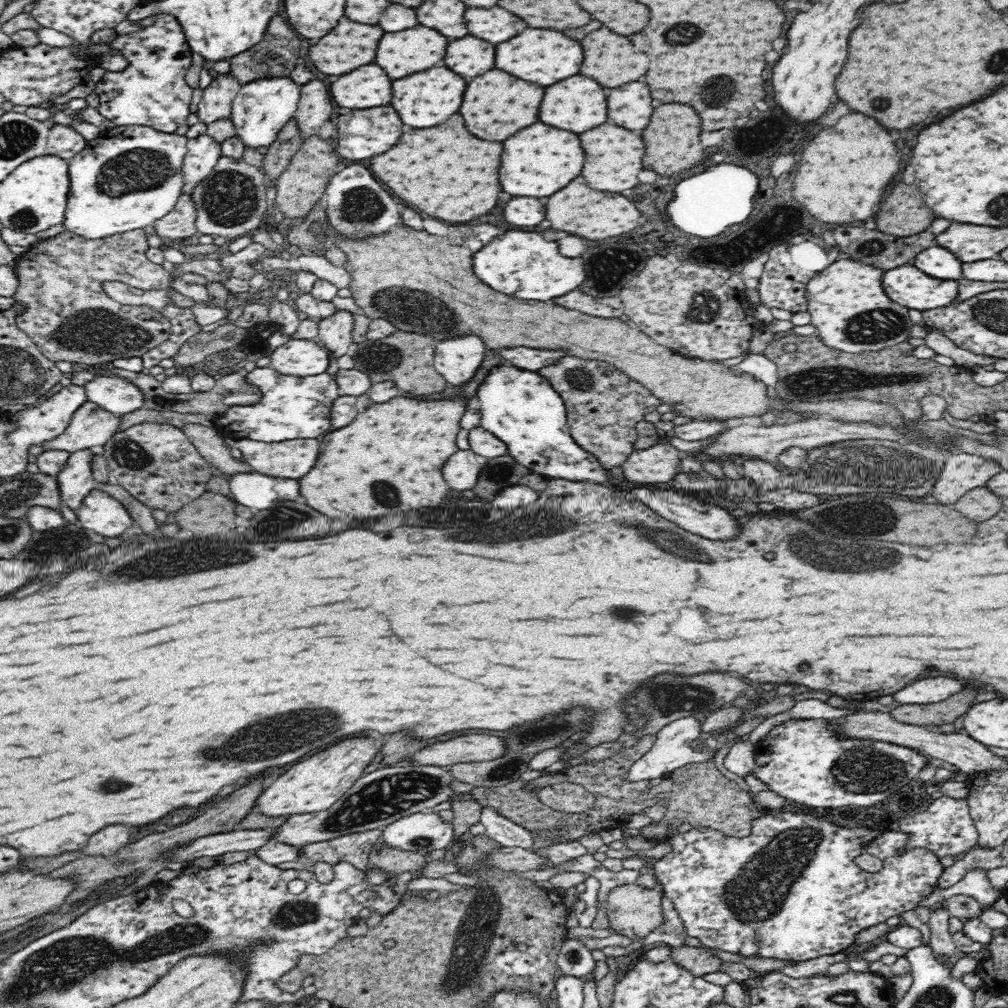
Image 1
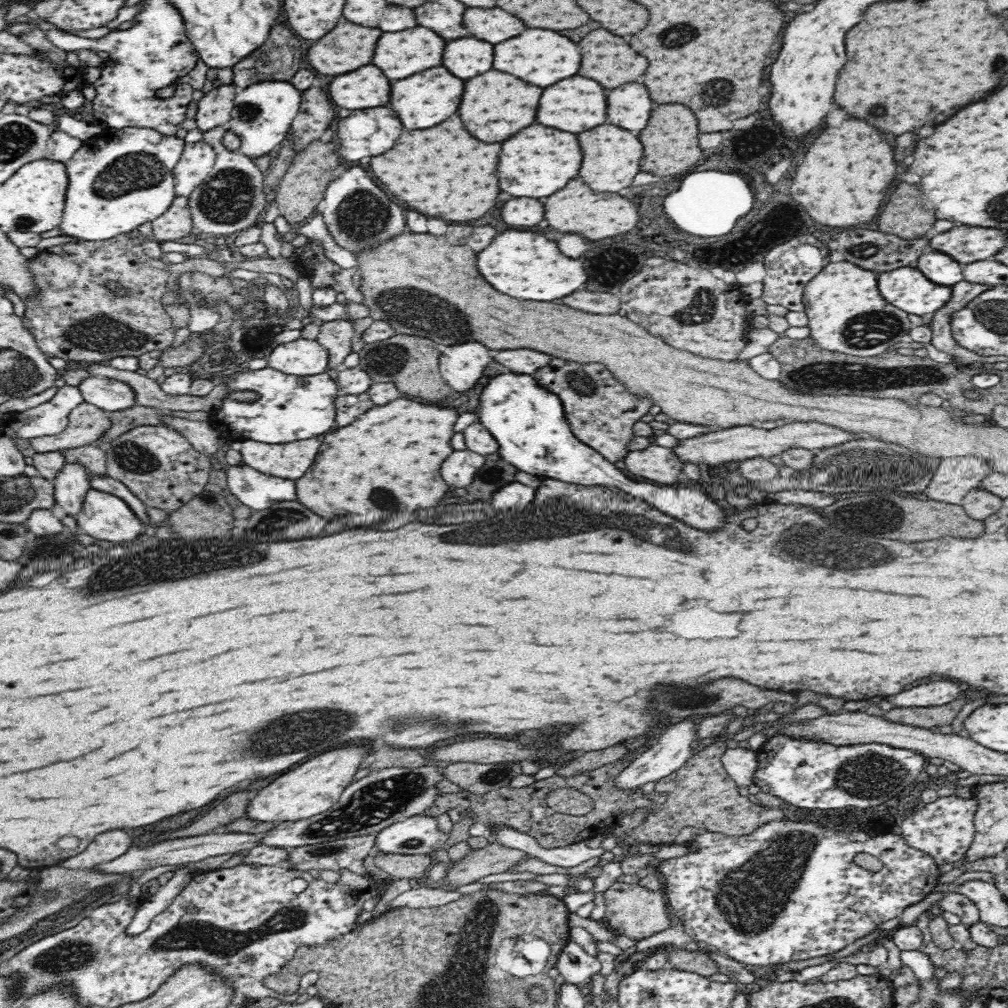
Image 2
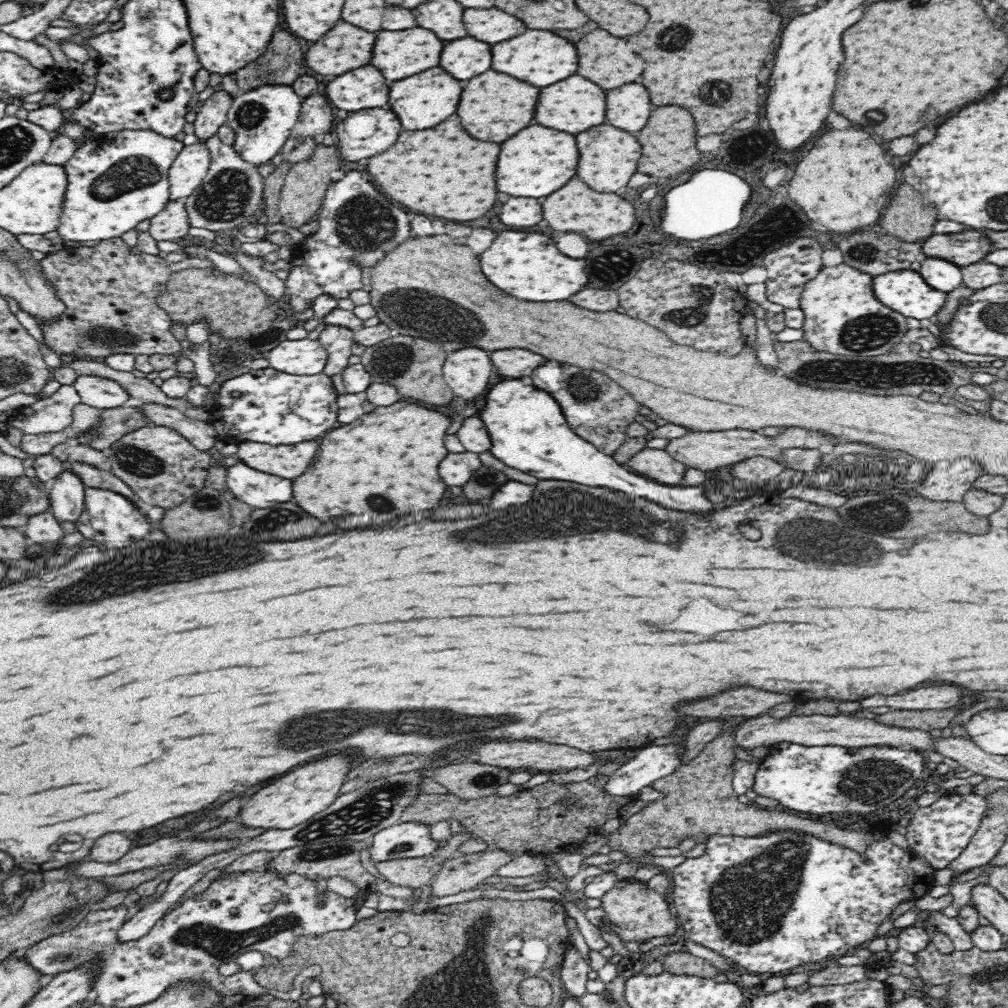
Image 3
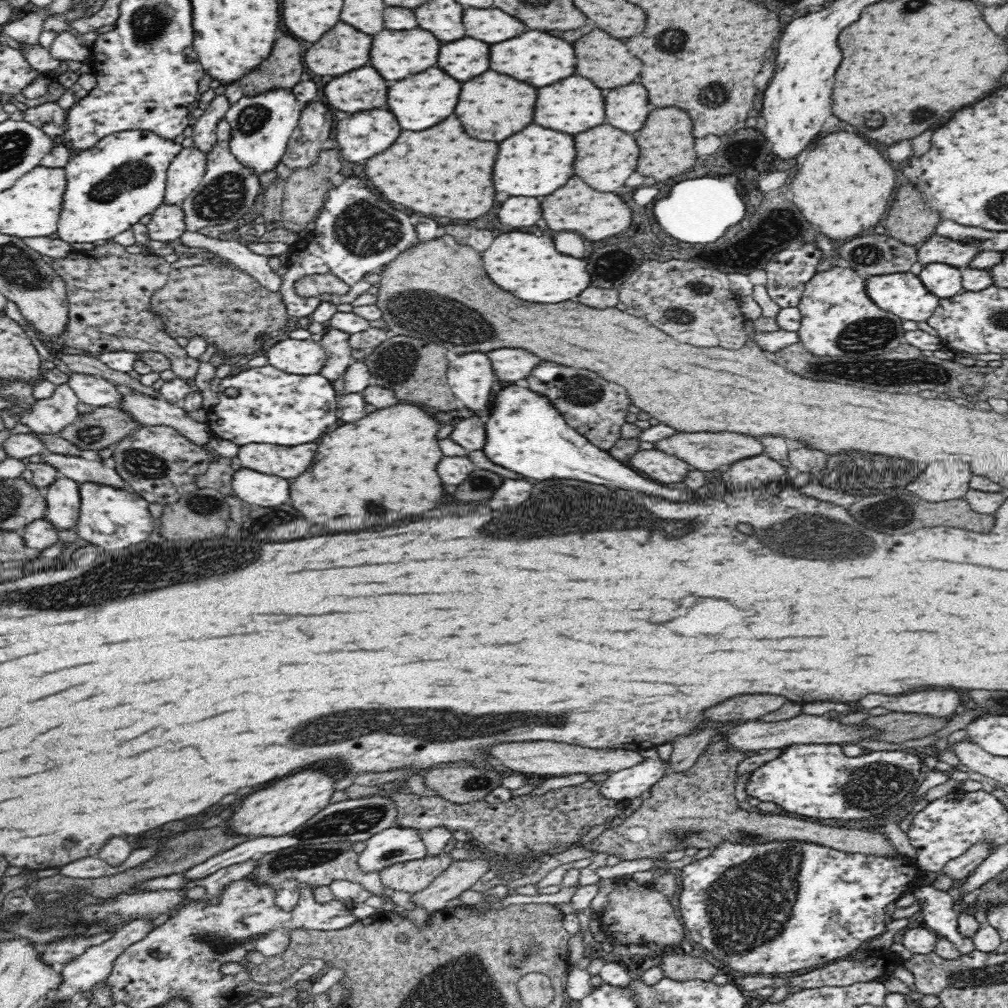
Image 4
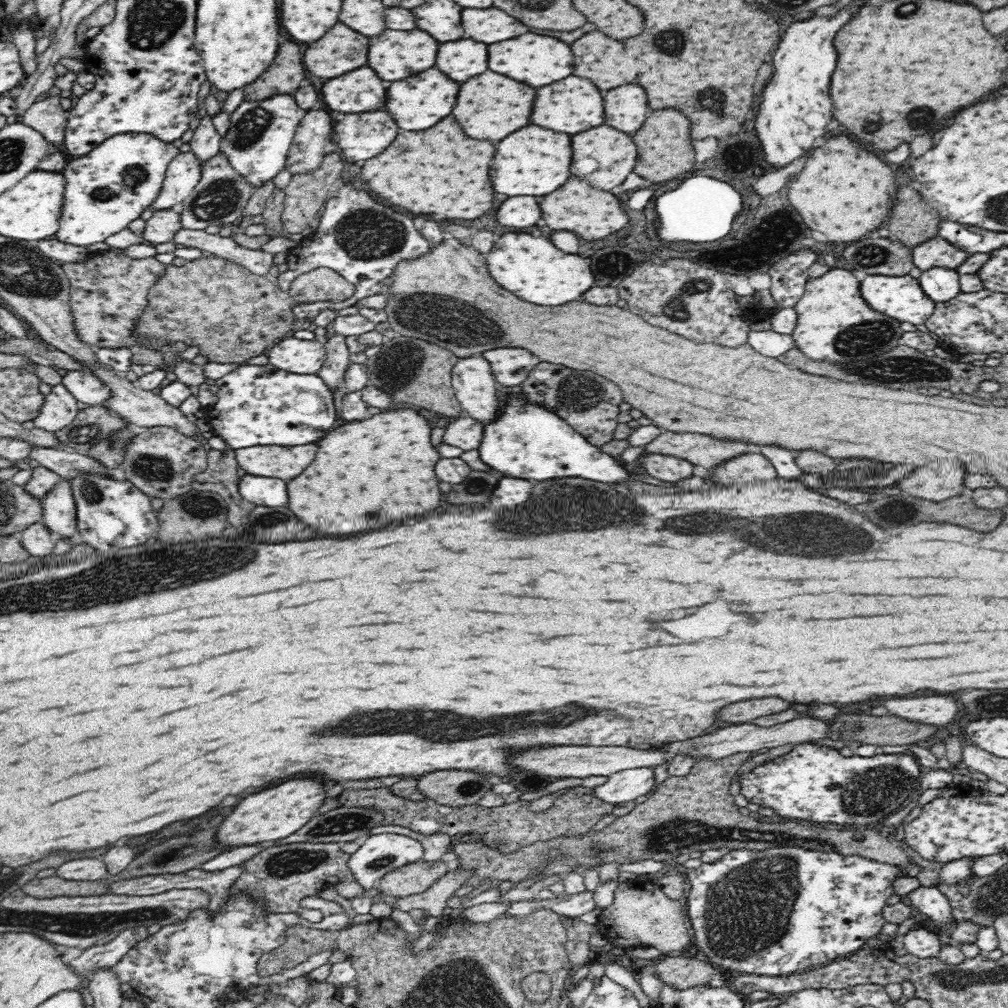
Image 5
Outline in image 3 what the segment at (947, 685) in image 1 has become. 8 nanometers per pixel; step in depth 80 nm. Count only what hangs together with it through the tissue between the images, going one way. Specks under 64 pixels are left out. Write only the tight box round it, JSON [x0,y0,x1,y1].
[870,686,960,710]

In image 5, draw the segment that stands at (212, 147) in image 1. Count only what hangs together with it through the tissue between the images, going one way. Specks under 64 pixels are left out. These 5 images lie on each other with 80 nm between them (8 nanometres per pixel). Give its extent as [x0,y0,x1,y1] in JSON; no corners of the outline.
[152,150,203,210]

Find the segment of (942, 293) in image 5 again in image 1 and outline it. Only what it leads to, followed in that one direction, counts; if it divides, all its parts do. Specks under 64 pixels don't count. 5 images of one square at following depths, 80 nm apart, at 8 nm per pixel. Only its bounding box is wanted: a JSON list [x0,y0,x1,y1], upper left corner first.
[914,244,964,280]

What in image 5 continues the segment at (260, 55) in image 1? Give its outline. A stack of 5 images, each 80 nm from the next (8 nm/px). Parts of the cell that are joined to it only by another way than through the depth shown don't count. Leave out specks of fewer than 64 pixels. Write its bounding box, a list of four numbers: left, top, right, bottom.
[243,42,306,100]

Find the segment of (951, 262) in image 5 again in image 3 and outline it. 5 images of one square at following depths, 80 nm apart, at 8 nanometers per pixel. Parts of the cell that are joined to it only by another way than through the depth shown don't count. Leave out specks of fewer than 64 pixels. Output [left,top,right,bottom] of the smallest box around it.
[922,230,994,268]

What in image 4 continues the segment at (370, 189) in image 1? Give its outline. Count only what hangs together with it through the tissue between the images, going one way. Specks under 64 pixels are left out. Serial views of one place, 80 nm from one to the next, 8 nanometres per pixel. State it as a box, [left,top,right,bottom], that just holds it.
[279,176,418,318]

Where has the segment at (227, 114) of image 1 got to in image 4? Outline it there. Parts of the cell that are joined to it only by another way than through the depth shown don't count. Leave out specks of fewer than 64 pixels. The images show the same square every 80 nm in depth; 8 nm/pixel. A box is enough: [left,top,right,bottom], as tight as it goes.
[193,94,230,152]

